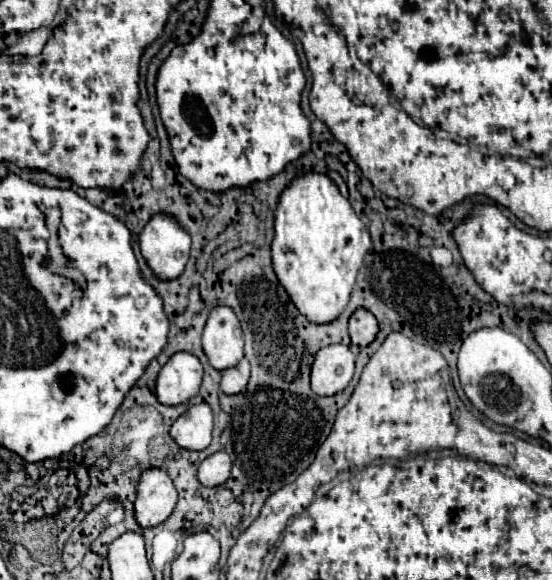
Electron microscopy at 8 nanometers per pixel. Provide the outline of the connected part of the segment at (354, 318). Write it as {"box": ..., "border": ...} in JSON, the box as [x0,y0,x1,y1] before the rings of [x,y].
{"box":[348,308,378,348],"border":[[[360,308],[350,316],[348,330],[350,330],[352,344],[358,348],[366,348],[370,342],[374,342],[376,334],[378,334],[378,322],[368,310]]]}

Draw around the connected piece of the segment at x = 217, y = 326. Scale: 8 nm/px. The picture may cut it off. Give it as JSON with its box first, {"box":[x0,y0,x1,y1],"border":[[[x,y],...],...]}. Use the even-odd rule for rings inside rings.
{"box":[202,306,244,370],"border":[[[228,306],[214,308],[208,316],[202,334],[204,354],[216,370],[228,370],[238,366],[244,352],[244,336],[240,322]]]}

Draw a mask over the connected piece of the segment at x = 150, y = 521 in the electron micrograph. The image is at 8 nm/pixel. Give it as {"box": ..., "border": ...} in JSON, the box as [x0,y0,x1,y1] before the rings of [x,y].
{"box":[134,468,178,528],"border":[[[148,468],[142,472],[134,502],[134,516],[142,528],[162,524],[176,508],[176,502],[178,492],[164,470]]]}

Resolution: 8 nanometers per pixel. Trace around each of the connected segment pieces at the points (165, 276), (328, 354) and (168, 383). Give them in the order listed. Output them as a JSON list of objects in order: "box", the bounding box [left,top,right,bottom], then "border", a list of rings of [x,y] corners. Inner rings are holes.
[{"box":[138,216,190,280],"border":[[[154,216],[138,236],[140,252],[160,280],[174,280],[184,272],[190,236],[170,216]]]},{"box":[312,344,354,396],"border":[[[332,344],[316,354],[312,364],[312,390],[318,396],[342,392],[354,376],[354,354],[344,344]]]},{"box":[156,352,202,406],"border":[[[176,352],[160,370],[156,396],[166,406],[188,402],[198,394],[202,382],[202,364],[188,352]]]}]

